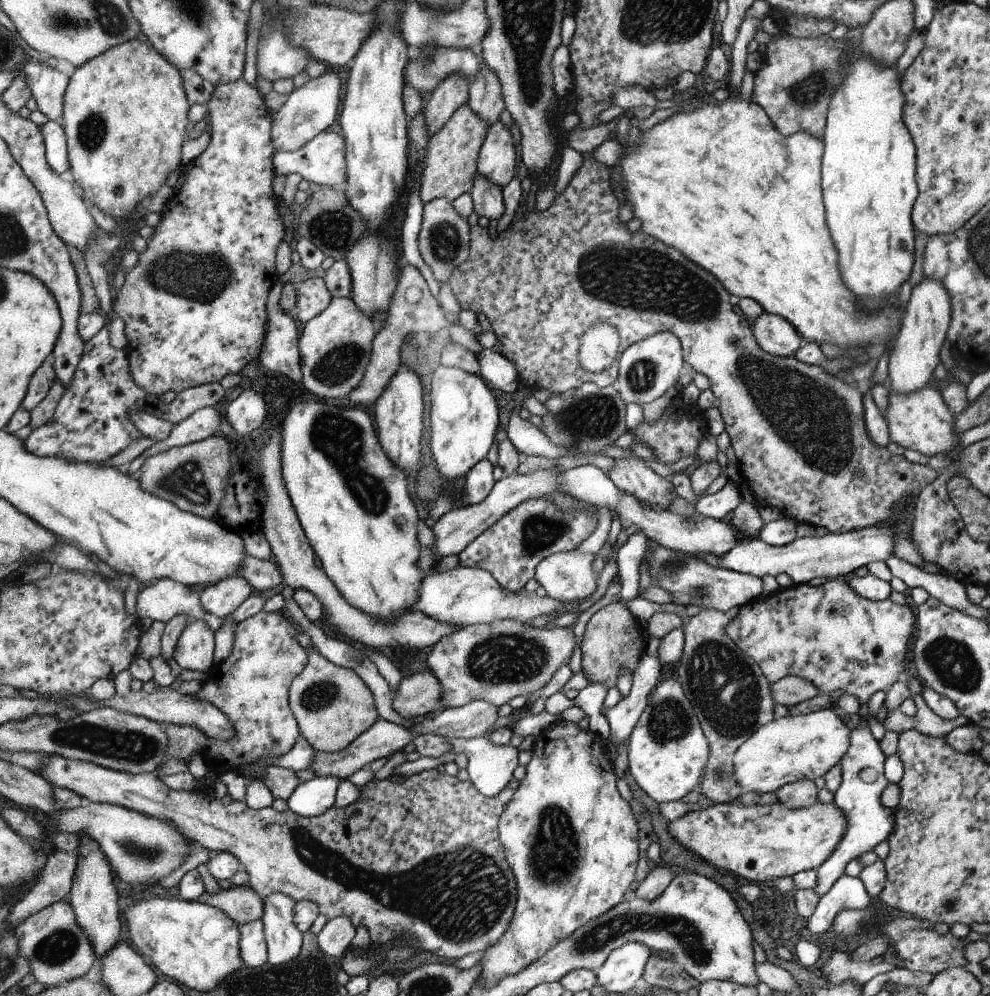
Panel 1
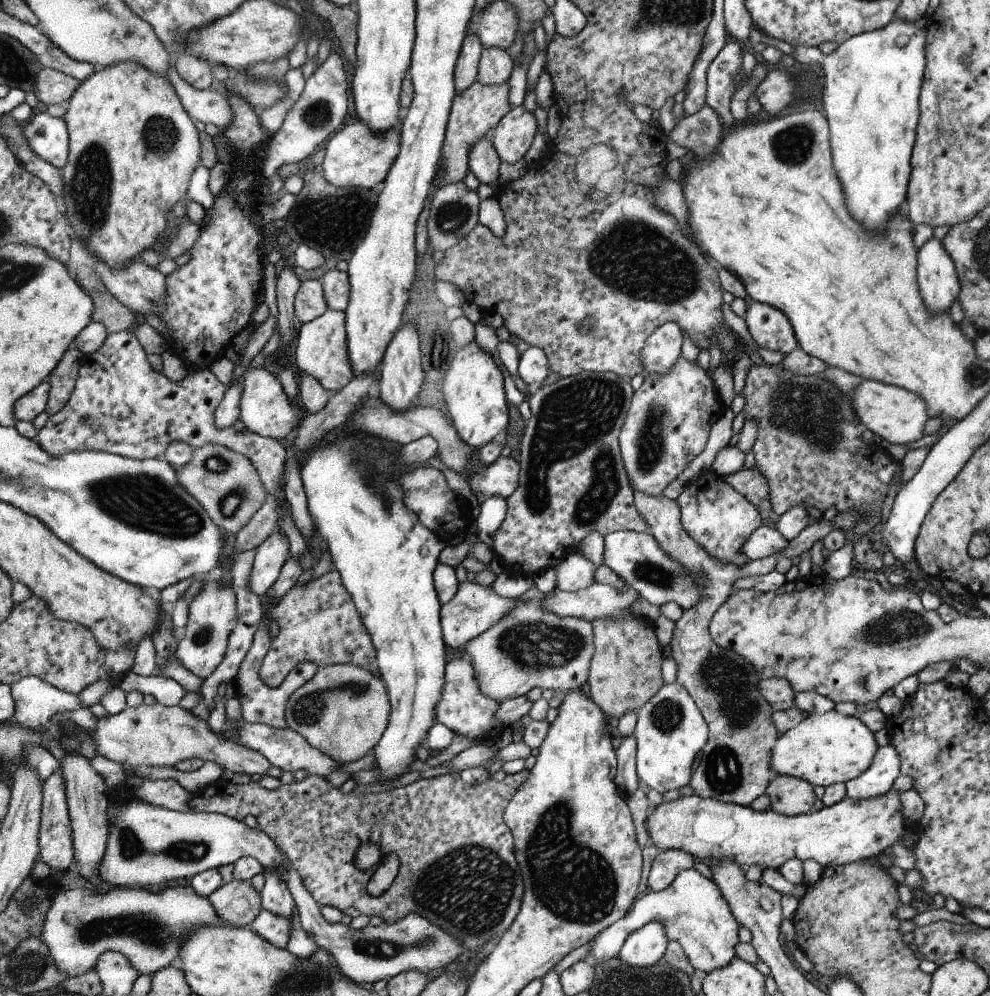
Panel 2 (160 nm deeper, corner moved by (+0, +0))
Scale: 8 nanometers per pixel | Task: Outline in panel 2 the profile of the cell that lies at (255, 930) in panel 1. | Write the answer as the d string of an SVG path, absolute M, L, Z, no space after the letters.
M262 909L249 928L257 936L264 938L266 942L284 950L291 936L288 924L290 924L290 920L286 916L276 916L276 914Z

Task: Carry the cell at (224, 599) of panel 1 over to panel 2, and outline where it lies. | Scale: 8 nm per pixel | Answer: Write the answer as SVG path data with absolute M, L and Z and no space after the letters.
M272 533L257 549L249 589L264 598L280 576L284 563L290 558L290 541L285 533Z

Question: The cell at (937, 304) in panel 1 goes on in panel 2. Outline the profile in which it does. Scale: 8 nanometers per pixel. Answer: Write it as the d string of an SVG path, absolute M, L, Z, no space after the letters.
M931 237L918 251L918 284L926 306L944 312L959 296L959 276L944 243Z

